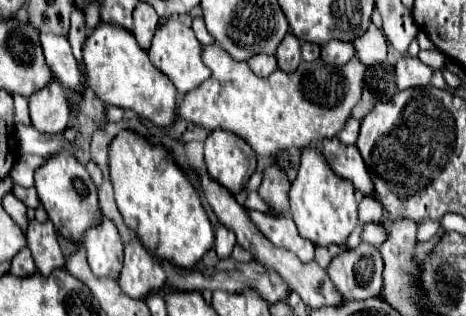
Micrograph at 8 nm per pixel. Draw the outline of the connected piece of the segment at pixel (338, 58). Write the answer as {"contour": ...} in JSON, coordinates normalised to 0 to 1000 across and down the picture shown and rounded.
{"contour":[[[712,127],[695,152],[700,152],[700,184],[708,203],[738,203],[760,177],[760,146],[751,133]]]}

